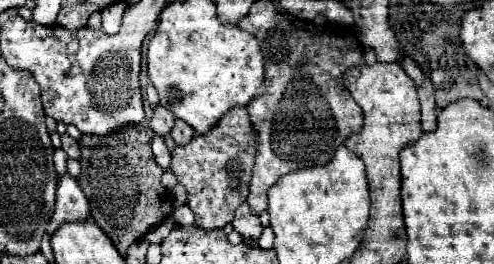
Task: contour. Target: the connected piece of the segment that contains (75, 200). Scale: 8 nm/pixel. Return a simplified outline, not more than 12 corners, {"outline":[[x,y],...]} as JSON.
{"outline":[[75,177],[57,181],[47,233],[65,221],[89,217],[89,203]]}

